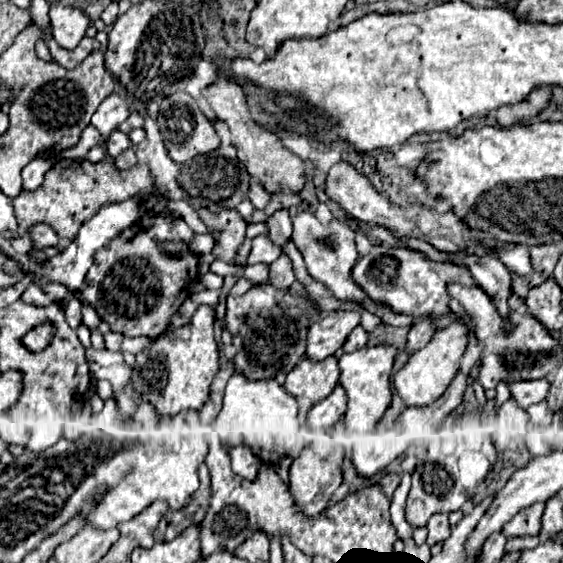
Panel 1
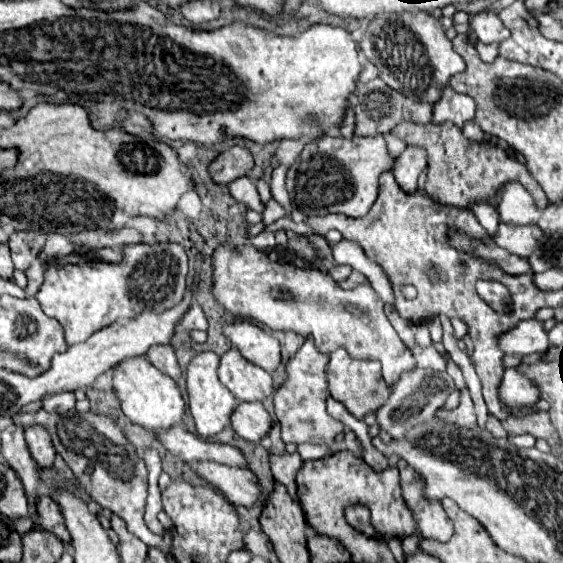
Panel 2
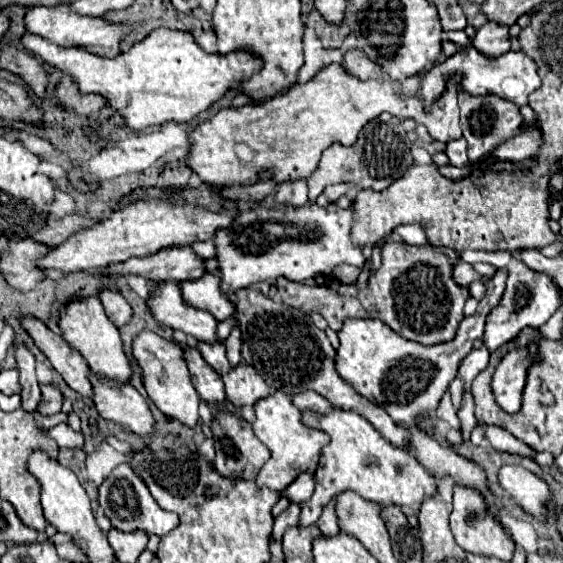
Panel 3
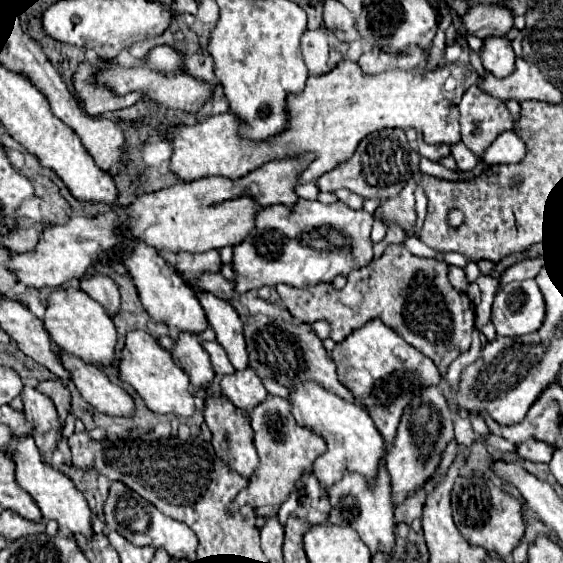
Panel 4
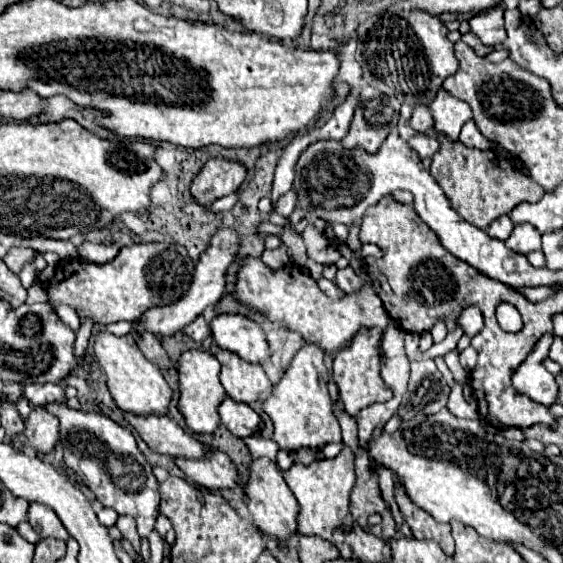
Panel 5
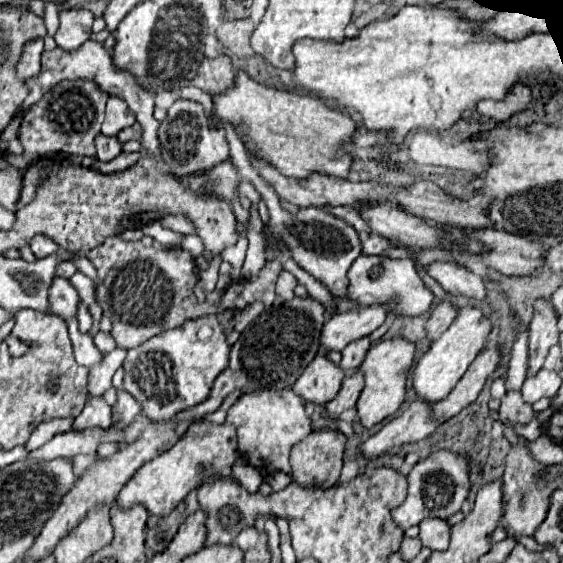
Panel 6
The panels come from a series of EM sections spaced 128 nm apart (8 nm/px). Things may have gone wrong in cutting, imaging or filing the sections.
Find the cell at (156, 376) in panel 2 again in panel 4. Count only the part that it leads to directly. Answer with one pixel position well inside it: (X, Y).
(79, 327)

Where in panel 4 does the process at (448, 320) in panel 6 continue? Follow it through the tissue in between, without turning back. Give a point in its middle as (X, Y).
(103, 290)

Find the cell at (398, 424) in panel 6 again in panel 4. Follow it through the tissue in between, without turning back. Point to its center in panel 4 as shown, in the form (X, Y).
(108, 399)

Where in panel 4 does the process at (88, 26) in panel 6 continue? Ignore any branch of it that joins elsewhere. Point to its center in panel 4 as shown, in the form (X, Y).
(497, 57)

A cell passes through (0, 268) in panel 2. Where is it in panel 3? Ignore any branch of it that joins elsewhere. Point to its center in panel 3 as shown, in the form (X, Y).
(30, 394)

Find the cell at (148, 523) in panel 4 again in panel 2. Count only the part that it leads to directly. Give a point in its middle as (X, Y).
(118, 480)

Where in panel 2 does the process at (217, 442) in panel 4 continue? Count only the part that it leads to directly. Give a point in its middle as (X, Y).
(282, 520)

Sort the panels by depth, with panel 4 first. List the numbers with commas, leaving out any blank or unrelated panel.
4, 3, 6, 1, 5, 2

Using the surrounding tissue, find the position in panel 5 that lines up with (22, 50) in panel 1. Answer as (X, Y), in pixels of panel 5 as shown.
(535, 50)

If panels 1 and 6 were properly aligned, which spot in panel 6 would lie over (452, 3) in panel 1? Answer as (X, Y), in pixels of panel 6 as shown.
(457, 3)

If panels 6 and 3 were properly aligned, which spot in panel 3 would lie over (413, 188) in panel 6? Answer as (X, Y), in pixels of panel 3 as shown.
(149, 188)

